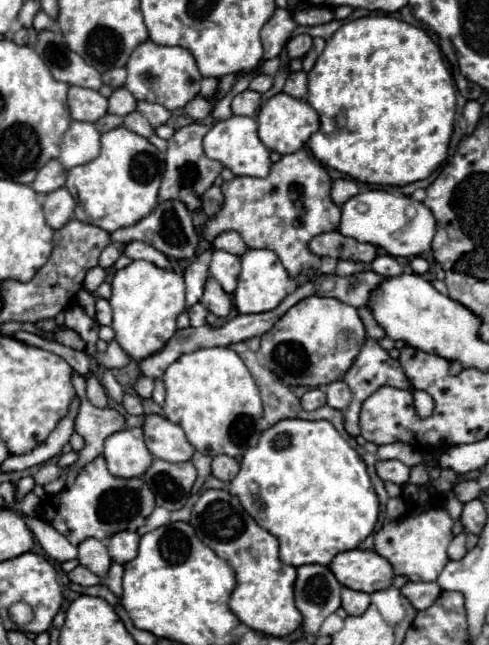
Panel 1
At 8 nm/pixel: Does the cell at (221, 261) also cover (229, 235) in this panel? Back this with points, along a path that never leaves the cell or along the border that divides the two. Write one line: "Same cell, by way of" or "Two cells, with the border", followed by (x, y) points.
Two cells, with the border (212, 249), (225, 250), (226, 252), (231, 252), (232, 254), (237, 254), (238, 256), (241, 256)

